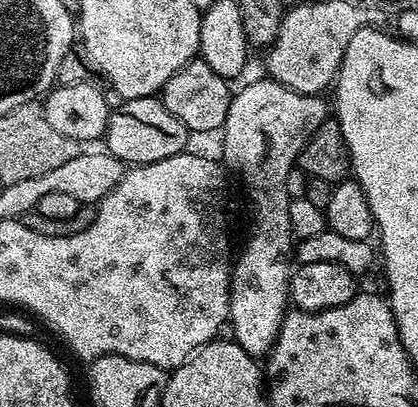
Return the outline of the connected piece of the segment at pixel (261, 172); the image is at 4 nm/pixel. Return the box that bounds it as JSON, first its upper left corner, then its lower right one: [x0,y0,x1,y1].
[221,76,329,358]

